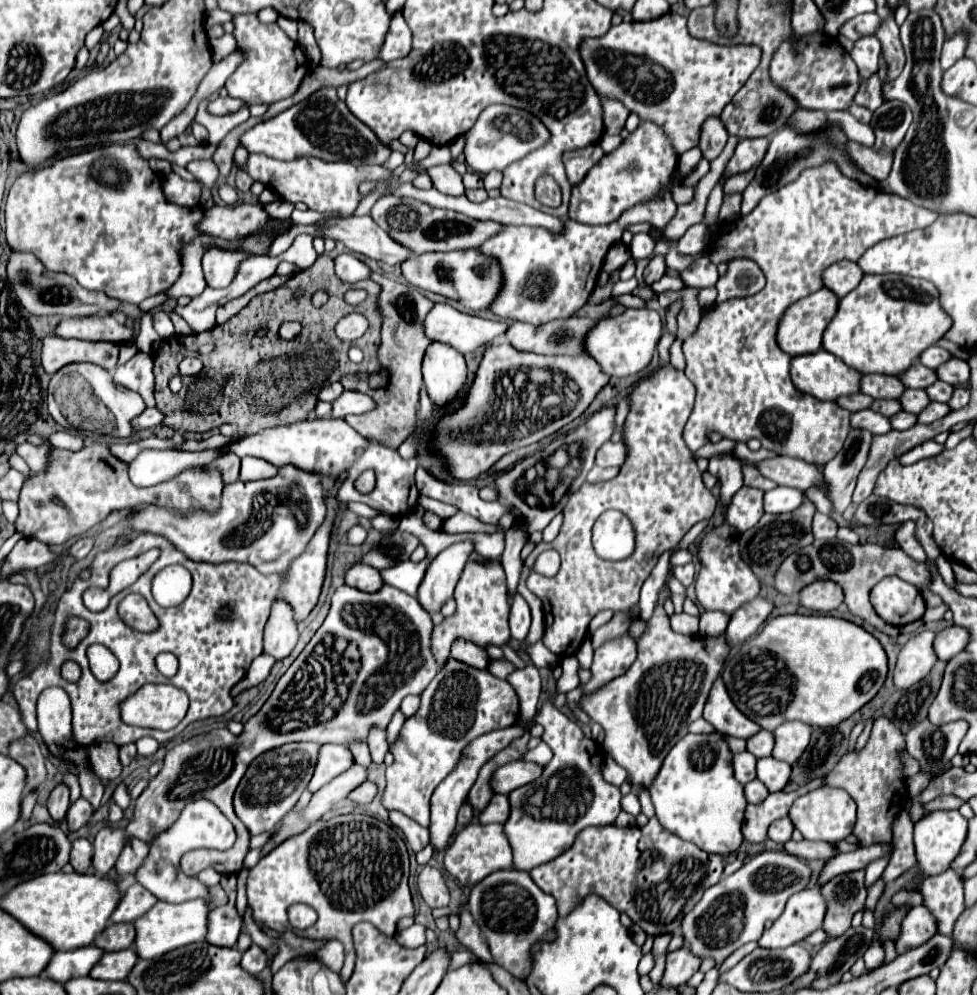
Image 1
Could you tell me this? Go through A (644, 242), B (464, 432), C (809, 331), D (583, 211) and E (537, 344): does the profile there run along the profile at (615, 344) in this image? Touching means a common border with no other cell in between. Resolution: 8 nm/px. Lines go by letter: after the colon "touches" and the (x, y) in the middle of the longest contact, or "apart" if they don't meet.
A: apart
B: touches (600, 366)
C: apart
D: apart
E: touches (586, 337)

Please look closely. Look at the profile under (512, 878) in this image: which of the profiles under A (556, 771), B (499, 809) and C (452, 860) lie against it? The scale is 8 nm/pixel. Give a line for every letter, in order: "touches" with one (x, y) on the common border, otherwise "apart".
A: touches (521, 870)
B: apart
C: touches (490, 874)

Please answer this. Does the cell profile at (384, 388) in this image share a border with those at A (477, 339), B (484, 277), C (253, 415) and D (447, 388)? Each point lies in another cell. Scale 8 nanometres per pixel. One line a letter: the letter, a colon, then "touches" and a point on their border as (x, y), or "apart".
A: touches (423, 324)
B: touches (414, 286)
C: touches (380, 334)
D: touches (422, 361)

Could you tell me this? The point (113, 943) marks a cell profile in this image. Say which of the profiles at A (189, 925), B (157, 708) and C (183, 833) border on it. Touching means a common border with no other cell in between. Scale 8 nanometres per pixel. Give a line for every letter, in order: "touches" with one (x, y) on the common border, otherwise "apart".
A: touches (135, 934)
B: apart
C: apart

